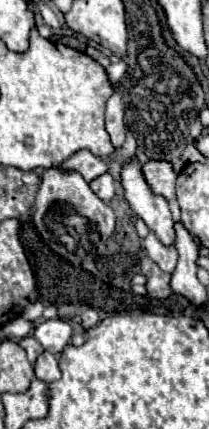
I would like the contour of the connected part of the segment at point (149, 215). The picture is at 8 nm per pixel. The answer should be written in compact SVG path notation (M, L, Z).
M136 159L124 163L122 167L122 187L126 191L126 199L132 207L132 211L148 225L148 229L168 247L174 245L174 239L176 239L176 231L174 231L174 221L172 221L172 213L168 209L168 201L164 197L156 197L150 189L148 189L148 183L144 181L142 173L140 173L140 165Z

